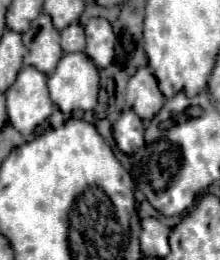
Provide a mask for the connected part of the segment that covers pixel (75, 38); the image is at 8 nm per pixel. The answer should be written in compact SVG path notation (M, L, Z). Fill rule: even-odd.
M73 23L61 31L61 47L65 53L85 51L85 31L79 23Z

